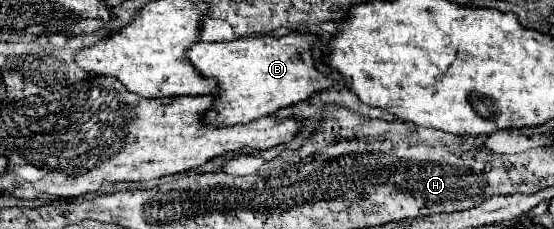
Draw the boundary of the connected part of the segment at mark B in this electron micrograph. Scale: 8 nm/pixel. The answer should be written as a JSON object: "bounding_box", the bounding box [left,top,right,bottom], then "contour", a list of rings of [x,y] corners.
{"bounding_box":[186,31,332,127],"contour":[[[294,31],[282,37],[260,35],[224,43],[194,43],[186,53],[190,63],[204,79],[216,81],[216,91],[210,93],[214,103],[204,113],[204,123],[214,127],[250,123],[332,87],[332,79],[314,67],[310,53],[310,43],[314,41],[314,35]]]}

